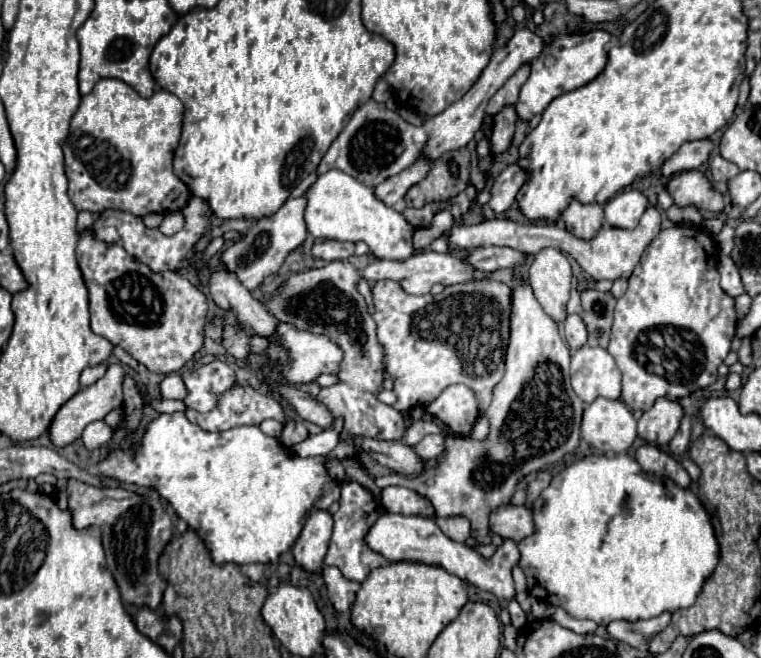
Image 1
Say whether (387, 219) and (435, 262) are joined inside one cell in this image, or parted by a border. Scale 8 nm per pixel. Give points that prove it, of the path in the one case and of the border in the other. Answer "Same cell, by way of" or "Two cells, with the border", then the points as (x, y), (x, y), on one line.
Two cells, with the border (373, 258), (403, 260), (412, 257), (415, 251)

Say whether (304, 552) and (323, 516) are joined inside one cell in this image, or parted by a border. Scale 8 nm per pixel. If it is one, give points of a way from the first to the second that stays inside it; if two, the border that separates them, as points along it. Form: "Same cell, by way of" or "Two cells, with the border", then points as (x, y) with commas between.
Same cell, by way of (318, 541)

